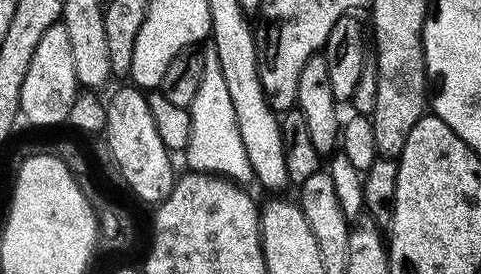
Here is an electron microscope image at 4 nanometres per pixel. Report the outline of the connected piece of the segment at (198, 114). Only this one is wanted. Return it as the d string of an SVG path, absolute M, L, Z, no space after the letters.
M213 49L205 54L205 77L201 77L201 89L197 89L197 97L193 97L189 110L191 140L185 152L188 168L191 171L201 171L205 175L224 176L232 183L250 184L253 176L249 157L245 157L245 145L241 145L241 133L237 129L233 101L229 97L229 88L225 86L225 77L221 74L221 65Z

